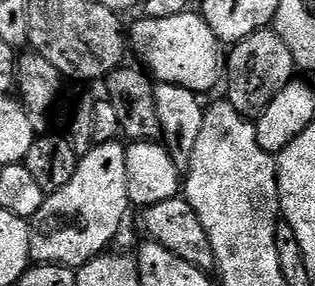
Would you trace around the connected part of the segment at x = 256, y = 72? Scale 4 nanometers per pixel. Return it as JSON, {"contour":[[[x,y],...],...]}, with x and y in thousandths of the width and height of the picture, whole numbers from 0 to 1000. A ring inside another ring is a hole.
{"contour":[[[870,105],[816,108],[790,119],[730,171],[733,199],[714,210],[717,346],[759,395],[810,413],[857,367],[870,336],[930,280],[943,227],[917,161]]]}

